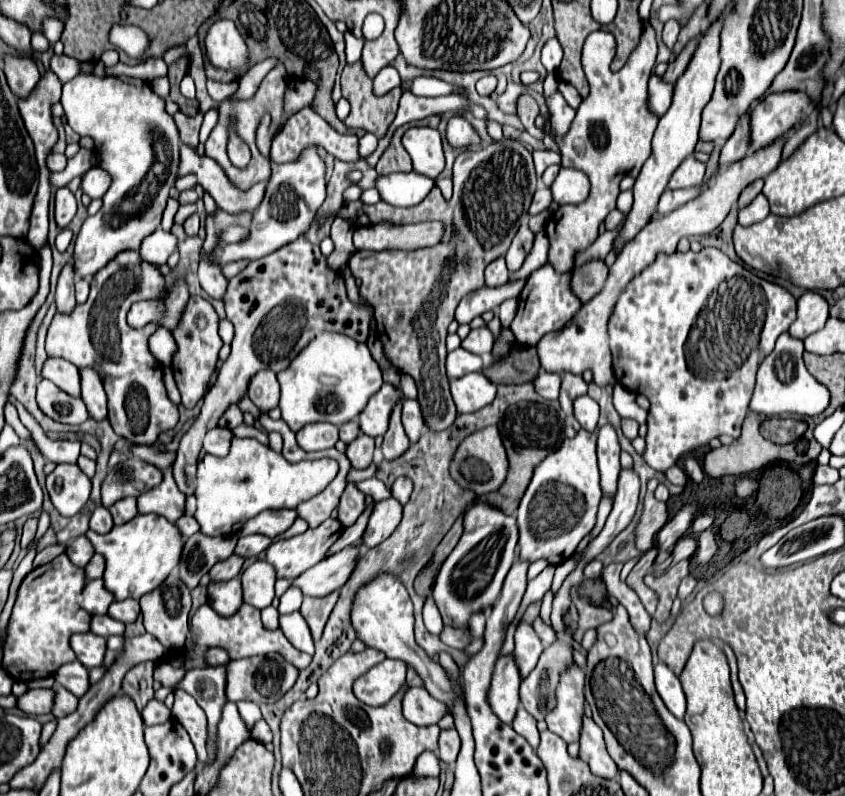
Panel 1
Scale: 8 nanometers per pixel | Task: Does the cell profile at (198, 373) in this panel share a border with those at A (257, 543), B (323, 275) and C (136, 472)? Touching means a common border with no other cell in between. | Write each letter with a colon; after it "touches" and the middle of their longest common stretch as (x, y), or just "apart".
A: apart
B: touches (211, 382)
C: apart

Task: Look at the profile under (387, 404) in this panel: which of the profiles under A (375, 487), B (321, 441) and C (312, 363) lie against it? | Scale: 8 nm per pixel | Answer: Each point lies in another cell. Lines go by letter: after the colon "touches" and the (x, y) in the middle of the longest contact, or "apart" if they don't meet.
A: apart
B: apart
C: touches (370, 399)

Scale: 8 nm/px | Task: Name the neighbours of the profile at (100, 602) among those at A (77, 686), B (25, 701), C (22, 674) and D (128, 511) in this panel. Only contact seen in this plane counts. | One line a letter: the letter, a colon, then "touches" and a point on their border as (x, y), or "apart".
A: apart
B: apart
C: touches (81, 597)
D: apart

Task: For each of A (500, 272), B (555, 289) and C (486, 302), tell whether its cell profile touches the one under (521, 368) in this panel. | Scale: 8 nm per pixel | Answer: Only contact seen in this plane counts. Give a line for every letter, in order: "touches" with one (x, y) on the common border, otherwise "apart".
A: apart
B: touches (526, 343)
C: apart

